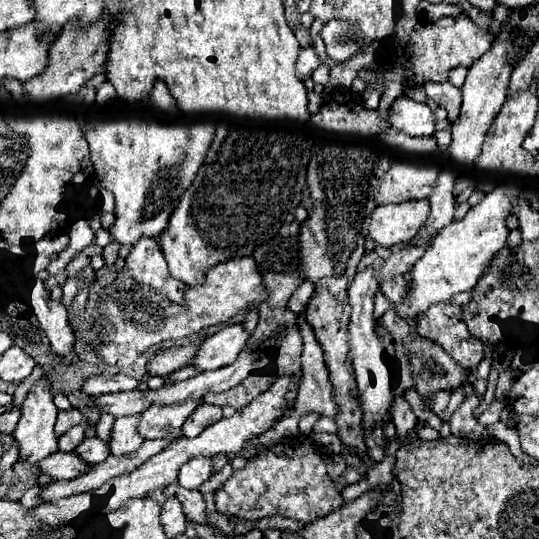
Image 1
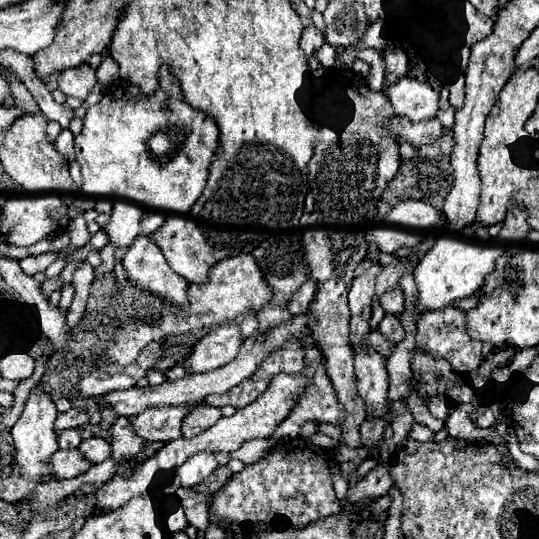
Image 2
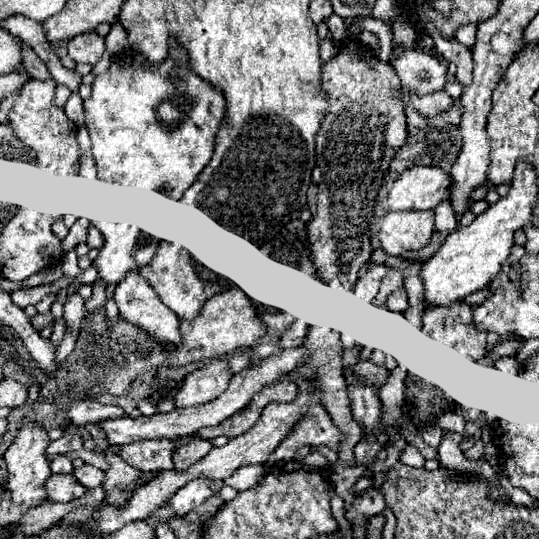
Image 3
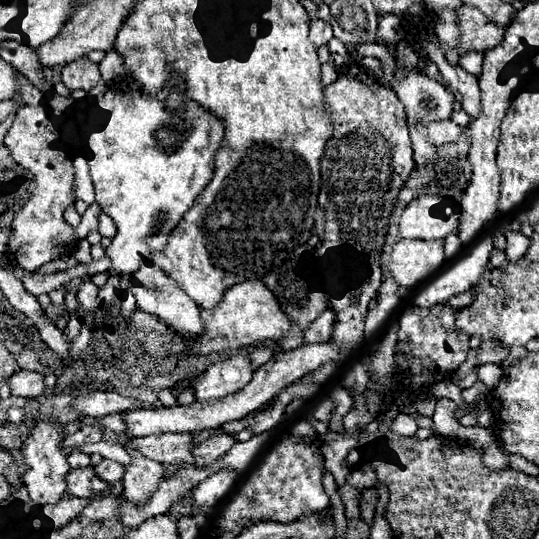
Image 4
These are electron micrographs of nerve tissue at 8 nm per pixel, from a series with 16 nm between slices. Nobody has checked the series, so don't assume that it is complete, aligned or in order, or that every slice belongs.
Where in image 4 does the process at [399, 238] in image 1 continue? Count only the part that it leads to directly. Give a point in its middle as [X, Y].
[413, 262]

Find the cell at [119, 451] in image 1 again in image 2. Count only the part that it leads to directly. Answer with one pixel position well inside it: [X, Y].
[127, 444]

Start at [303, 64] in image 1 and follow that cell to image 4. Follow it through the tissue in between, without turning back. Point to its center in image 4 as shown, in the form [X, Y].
[321, 33]

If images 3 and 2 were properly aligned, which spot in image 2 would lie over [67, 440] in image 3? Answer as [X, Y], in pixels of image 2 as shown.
[75, 413]

